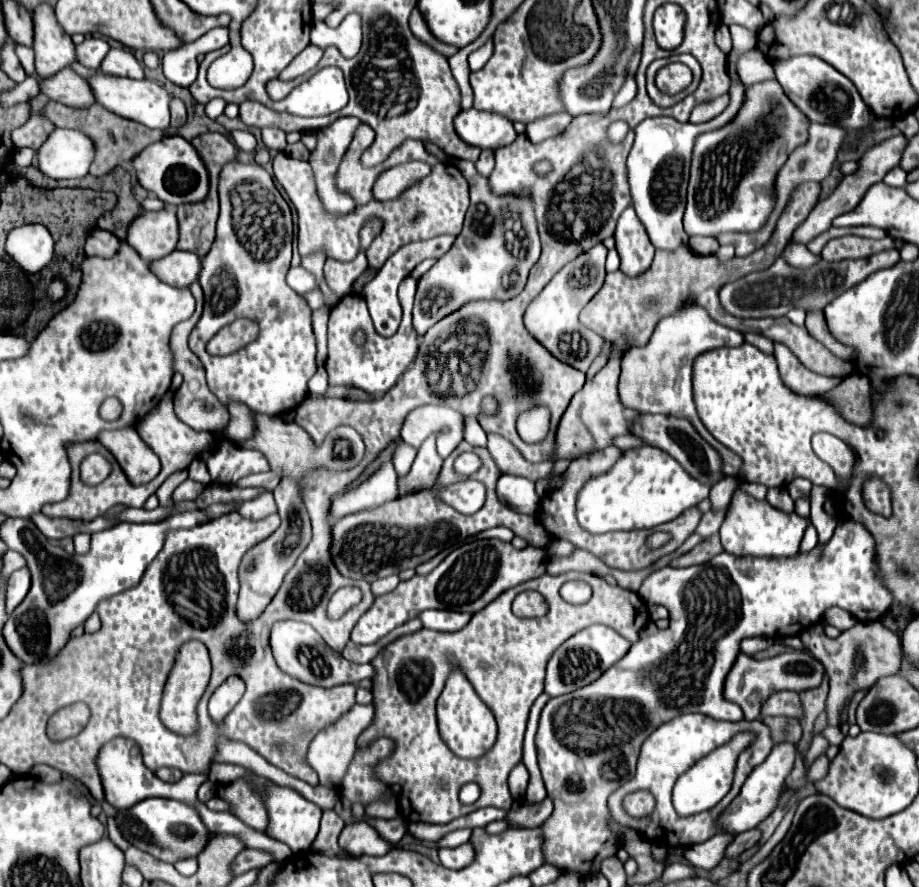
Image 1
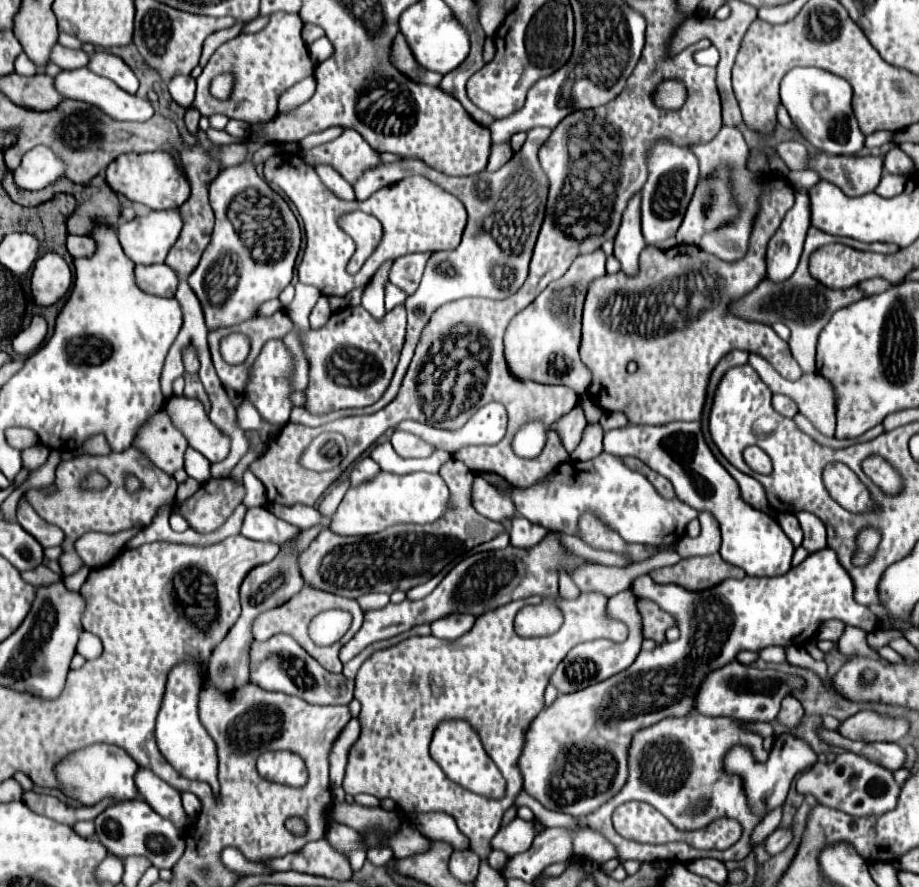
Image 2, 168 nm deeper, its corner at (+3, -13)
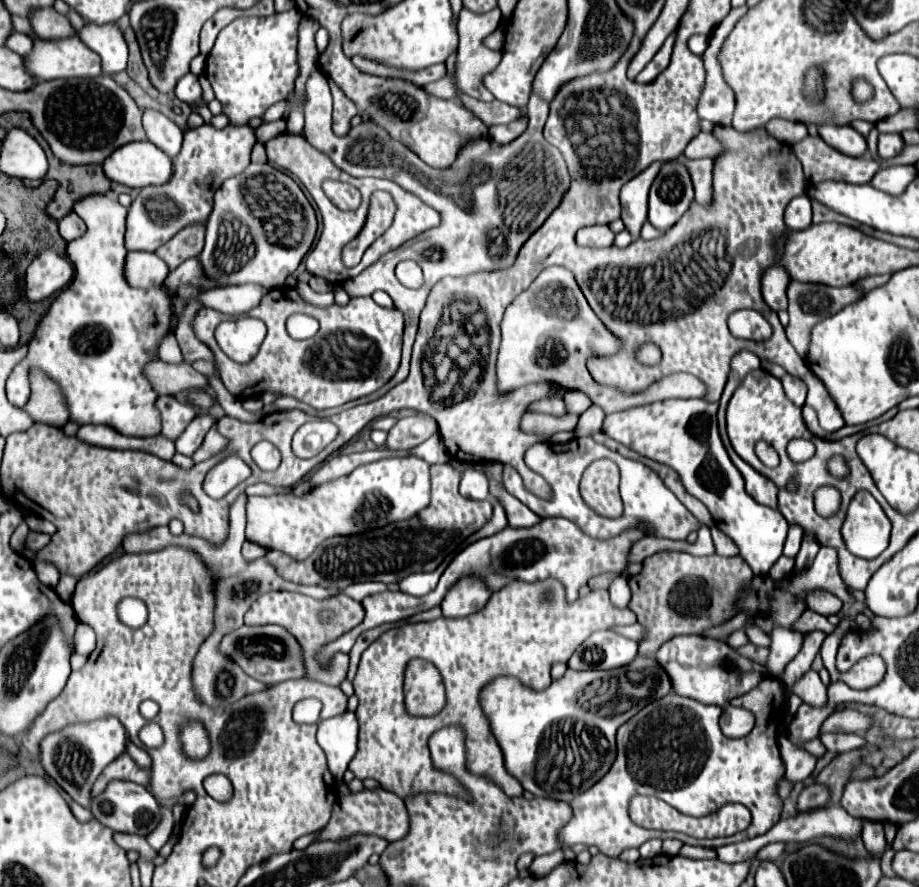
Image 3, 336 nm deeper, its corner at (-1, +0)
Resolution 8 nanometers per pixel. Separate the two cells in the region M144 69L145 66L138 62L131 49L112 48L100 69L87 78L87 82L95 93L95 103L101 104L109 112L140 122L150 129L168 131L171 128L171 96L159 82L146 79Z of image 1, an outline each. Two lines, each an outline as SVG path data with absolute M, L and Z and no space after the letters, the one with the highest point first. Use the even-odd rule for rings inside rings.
M112 48L100 65L105 75L114 75L132 79L143 79L145 66L138 62L131 49Z
M97 69L96 74L87 78L88 85L91 85L92 92L95 93L95 103L101 104L109 112L135 120L144 124L150 129L168 131L171 128L170 99L159 82L155 82L145 77L143 79L132 79L105 75L105 72Z

